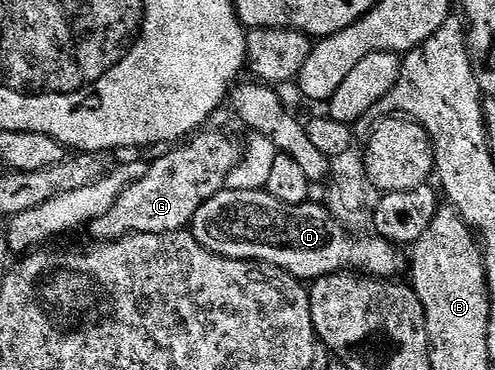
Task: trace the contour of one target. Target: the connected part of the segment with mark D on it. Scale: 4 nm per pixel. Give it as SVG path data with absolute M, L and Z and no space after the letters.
M224 190L218 193L215 197L211 197L211 201L207 201L201 207L199 213L195 215L191 224L191 233L195 237L195 241L199 241L199 245L203 245L207 249L211 249L211 253L222 255L223 257L231 257L232 259L252 259L254 263L269 263L272 267L278 267L287 272L288 275L295 276L296 279L302 281L312 281L315 279L322 279L328 275L340 275L342 273L360 273L366 277L380 279L382 281L393 281L398 278L397 275L401 270L406 270L407 259L400 255L398 244L389 243L380 237L372 237L373 239L361 239L365 237L358 237L354 232L346 230L338 223L328 206L322 205L321 207L316 201L307 203L300 203L299 205L287 205L283 201L279 201L275 197L271 197L266 190L259 191L231 191Z

